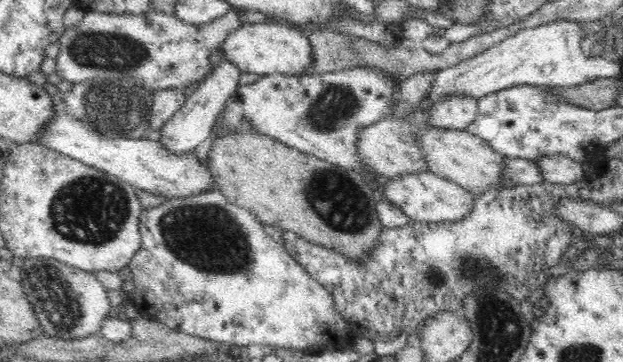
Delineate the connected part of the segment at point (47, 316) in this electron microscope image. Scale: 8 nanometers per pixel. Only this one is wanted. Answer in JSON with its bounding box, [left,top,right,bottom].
[21,258,111,340]

